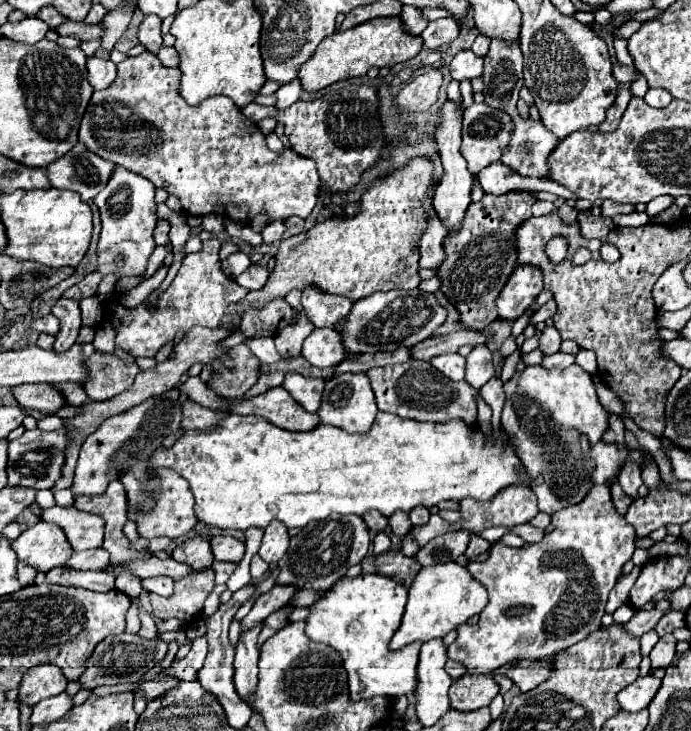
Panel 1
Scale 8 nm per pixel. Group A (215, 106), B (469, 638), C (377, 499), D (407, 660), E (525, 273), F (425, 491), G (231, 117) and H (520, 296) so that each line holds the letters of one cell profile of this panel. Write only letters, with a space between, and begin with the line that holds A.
A G
B
C F
D
E H

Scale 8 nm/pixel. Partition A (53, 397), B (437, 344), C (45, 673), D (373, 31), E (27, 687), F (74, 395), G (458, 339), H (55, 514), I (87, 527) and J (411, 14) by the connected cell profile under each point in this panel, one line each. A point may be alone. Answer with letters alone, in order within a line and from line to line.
A
B G
C E
D
F
H I
J

